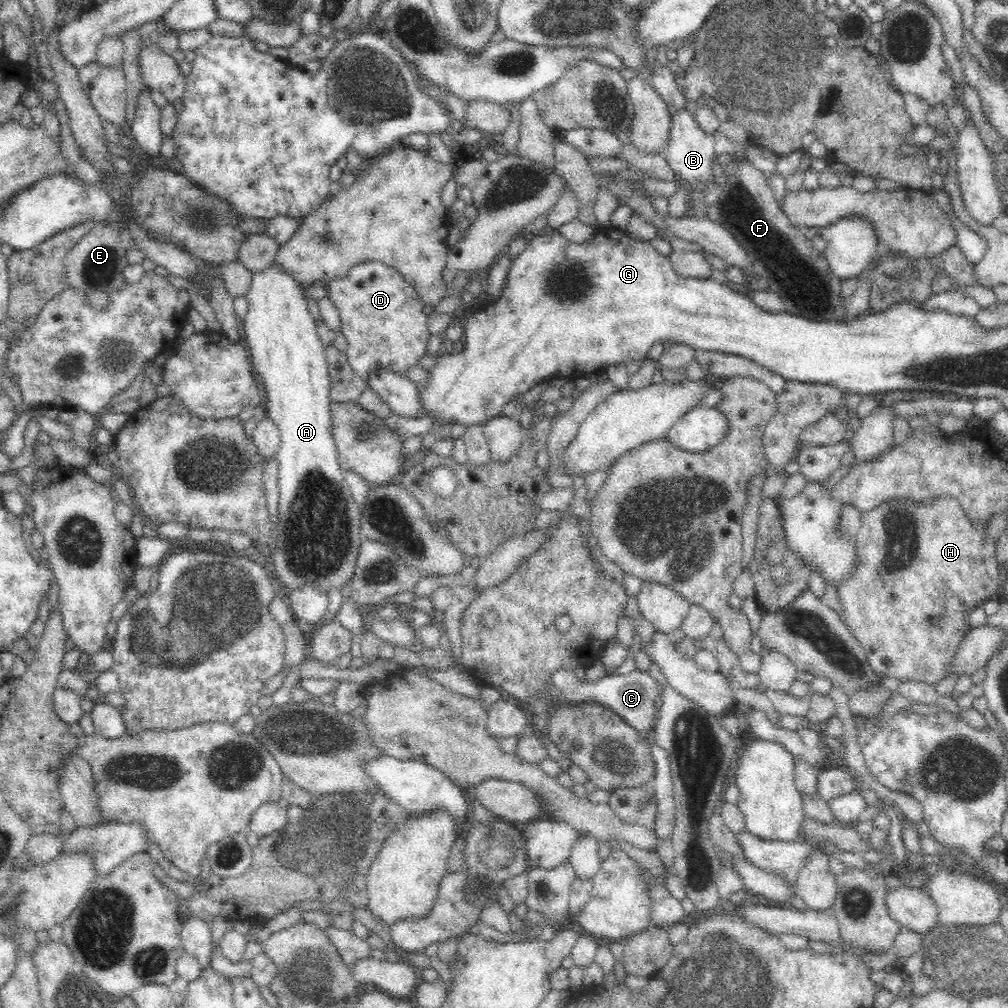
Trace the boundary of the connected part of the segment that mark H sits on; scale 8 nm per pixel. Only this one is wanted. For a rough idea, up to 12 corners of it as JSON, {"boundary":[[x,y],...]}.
{"boundary":[[951,496],[862,513],[838,590],[878,676],[936,685],[1000,588]]}

